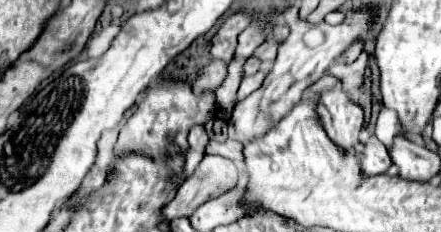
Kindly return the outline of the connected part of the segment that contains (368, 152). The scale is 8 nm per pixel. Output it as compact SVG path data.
M371 135L371 139L365 143L361 167L367 175L381 175L381 173L387 173L387 169L391 167L389 151L375 135Z

